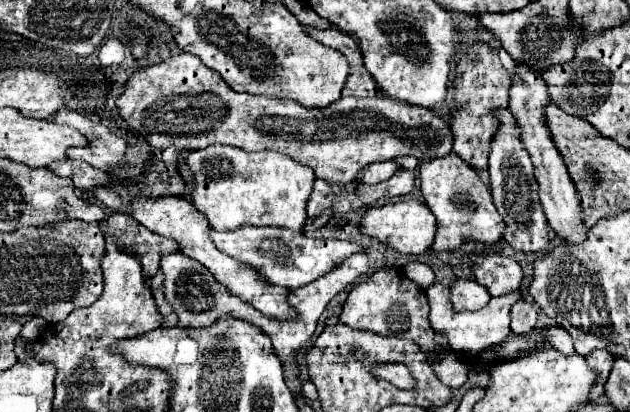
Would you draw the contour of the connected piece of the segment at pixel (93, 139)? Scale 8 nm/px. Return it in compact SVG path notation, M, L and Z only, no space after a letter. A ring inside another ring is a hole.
M66 108L58 110L52 116L52 122L72 126L88 140L88 146L84 146L84 148L70 148L68 158L84 160L90 166L100 168L100 170L112 170L120 164L124 150L126 150L126 142L120 136L112 134L106 126L96 124L96 122L88 120L86 116L78 114L74 110L66 110Z

